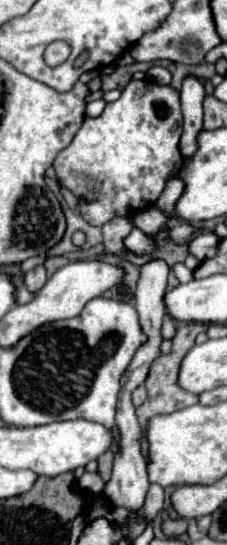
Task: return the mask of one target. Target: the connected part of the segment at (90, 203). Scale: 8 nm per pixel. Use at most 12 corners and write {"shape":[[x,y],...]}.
{"shape":[[133,79],[85,117],[57,181],[103,227],[183,159],[179,91]]}

